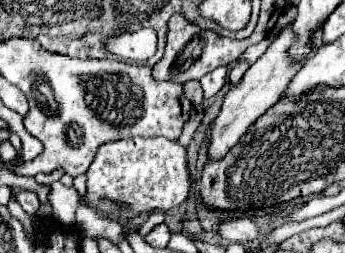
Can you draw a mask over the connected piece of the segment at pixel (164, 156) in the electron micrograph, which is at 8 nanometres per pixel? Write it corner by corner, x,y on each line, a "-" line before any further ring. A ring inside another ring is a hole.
121,139
99,147
89,171
87,171
87,201
97,205
101,197
117,203
127,203
133,215
147,209
173,209
181,205
191,189
191,177
187,167
185,149
169,139

